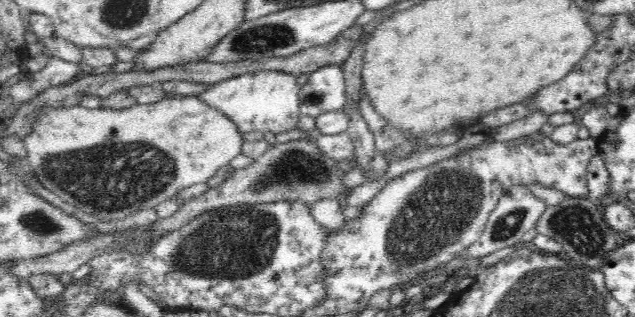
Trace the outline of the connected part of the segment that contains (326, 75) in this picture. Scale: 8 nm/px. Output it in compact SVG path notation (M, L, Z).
M327 65L310 73L305 85L300 88L300 115L317 116L329 111L336 111L346 103L345 75L340 65Z

